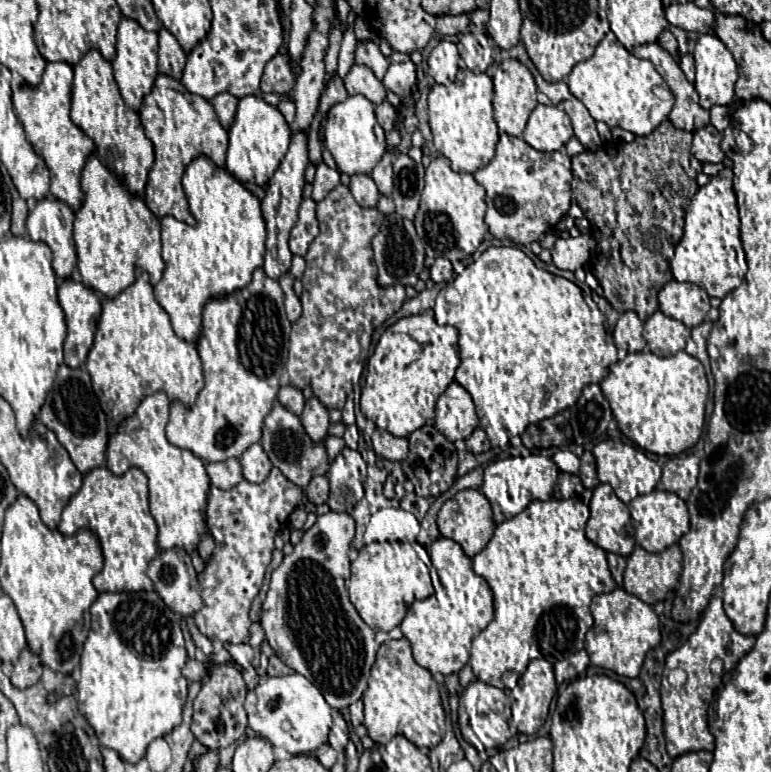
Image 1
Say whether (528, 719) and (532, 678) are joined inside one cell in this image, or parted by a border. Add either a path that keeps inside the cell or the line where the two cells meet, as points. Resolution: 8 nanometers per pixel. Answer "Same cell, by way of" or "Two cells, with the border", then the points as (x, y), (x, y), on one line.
Same cell, by way of (541, 699)

